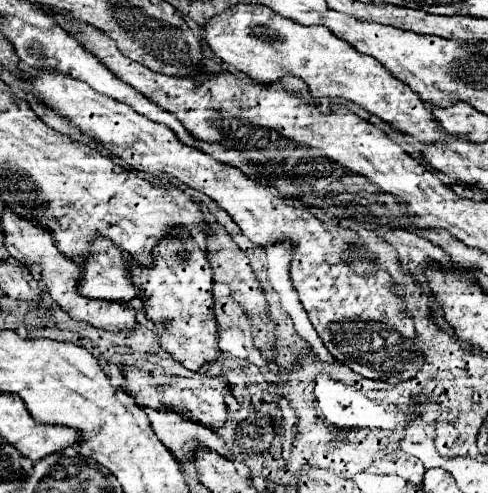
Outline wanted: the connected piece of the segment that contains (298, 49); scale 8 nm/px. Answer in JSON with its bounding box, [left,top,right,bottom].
[204,3,446,145]

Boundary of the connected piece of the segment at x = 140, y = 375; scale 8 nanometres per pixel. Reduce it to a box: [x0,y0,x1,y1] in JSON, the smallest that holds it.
[124,367,230,429]

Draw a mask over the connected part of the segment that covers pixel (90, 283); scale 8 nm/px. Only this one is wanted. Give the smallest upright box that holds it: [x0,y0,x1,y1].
[80,237,140,301]

